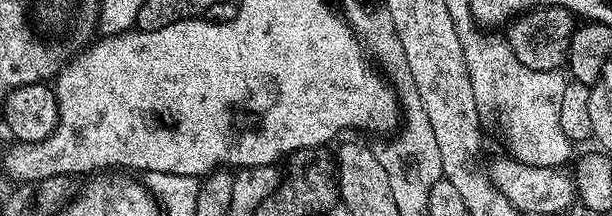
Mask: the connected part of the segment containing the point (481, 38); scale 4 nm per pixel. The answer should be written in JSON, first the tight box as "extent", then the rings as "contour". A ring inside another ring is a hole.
{"extent":[471,23,573,167],"contour":[[[479,23],[471,27],[471,47],[483,47],[483,79],[495,79],[495,99],[499,99],[495,111],[503,117],[510,154],[525,165],[563,167],[573,151],[573,144],[561,133],[561,97],[568,76],[562,70],[525,69],[513,57],[506,38],[491,31],[494,30],[484,29]]]}

